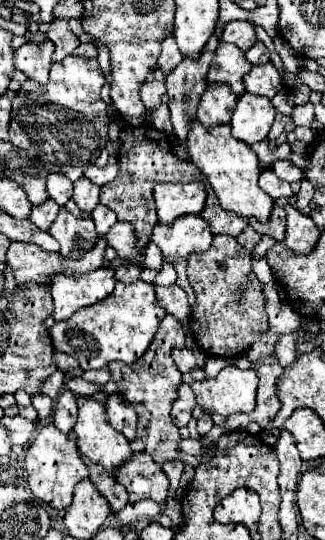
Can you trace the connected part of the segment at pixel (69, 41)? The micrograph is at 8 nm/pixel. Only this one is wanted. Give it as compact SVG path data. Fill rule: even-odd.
M62 19L52 21L52 29L48 31L48 39L56 45L56 51L54 51L54 57L52 57L54 63L58 63L64 57L72 55L72 51L80 45L80 41L76 39L76 35L70 31L68 23L62 21Z

